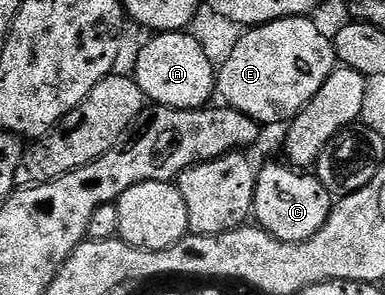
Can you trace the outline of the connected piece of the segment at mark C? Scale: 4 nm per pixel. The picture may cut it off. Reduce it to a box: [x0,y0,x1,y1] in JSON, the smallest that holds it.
[252,162,334,242]

